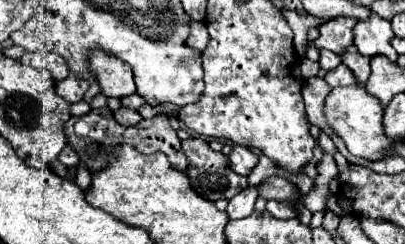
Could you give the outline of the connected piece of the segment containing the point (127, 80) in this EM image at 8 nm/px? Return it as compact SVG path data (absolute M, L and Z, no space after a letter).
M103 52L91 54L91 70L97 74L97 82L105 96L125 98L137 92L131 68L115 56Z

